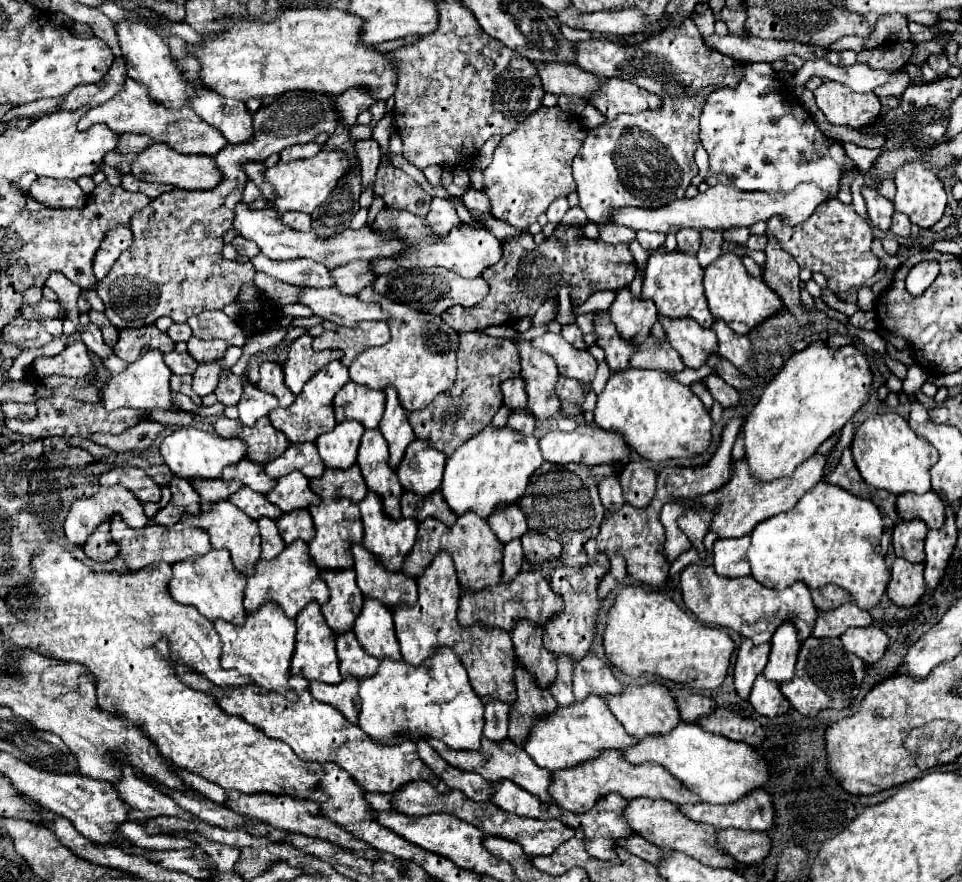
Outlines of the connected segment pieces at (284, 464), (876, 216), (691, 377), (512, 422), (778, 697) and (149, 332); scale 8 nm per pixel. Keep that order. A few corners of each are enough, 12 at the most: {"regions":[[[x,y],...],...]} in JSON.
{"regions":[[[313,442],[289,444],[263,468],[275,480],[291,470],[307,478],[325,464]],[[869,186],[861,188],[873,226],[889,230],[893,202]],[[705,364],[697,370],[684,368],[677,373],[667,372],[682,384],[689,386],[712,374]],[[529,408],[513,410],[507,424],[533,434],[535,418]],[[757,676],[749,702],[767,718],[791,708],[779,684]],[[157,326],[123,328],[113,352],[133,362],[145,348],[165,354],[175,342]]]}

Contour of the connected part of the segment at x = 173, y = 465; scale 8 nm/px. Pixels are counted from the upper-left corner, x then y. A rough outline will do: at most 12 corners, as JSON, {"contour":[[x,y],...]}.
{"contour":[[187,426],[159,452],[175,476],[219,478],[245,456],[239,438]]}

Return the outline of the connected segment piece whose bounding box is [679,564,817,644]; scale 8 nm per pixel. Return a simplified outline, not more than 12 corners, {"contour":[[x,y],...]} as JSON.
{"contour":[[711,564],[681,572],[685,606],[755,644],[793,620],[809,638],[817,608],[803,582],[767,588]]}

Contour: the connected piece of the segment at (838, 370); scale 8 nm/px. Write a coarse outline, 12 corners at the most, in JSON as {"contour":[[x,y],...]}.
{"contour":[[813,342],[743,424],[751,478],[791,476],[867,402],[861,350]]}

